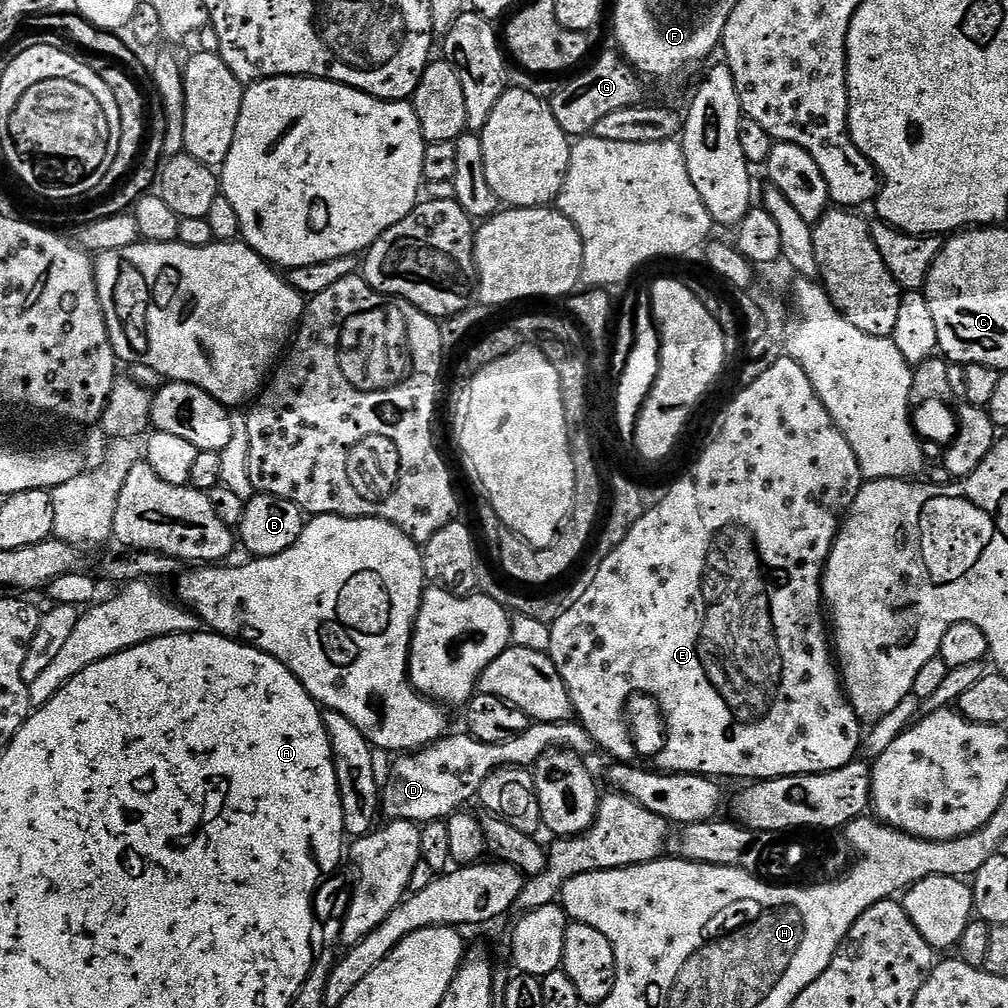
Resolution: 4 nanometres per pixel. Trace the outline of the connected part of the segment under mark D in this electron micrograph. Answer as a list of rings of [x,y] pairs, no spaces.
[[[579,722],[562,724],[529,723],[526,730],[509,735],[507,740],[491,744],[478,742],[471,734],[449,734],[411,754],[404,754],[392,768],[388,784],[382,788],[382,812],[388,820],[411,820],[418,825],[431,820],[447,820],[453,812],[463,809],[467,800],[477,799],[482,782],[500,768],[531,769],[544,752],[564,748],[585,758],[597,751],[596,743]]]

